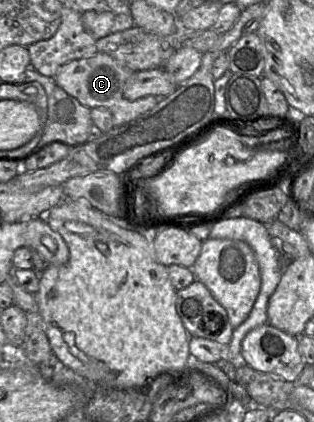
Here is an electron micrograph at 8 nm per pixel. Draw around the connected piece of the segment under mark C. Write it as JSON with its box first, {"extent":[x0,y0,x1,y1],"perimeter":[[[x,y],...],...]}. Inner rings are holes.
{"extent":[54,52,159,127],"perimeter":[[[98,52],[92,57],[72,60],[62,65],[54,79],[62,89],[87,108],[108,109],[113,116],[113,127],[119,127],[148,112],[159,102],[159,98],[155,96],[146,96],[135,101],[124,98],[124,86],[134,72],[136,71],[122,65],[110,55]]]}

